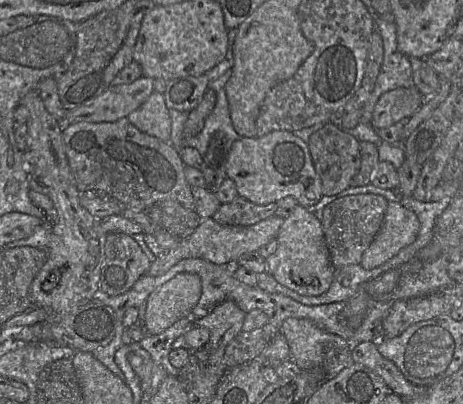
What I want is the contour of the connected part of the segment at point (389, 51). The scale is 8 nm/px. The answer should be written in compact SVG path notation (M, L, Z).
M375 16L376 29L383 40L384 58L374 90L363 107L360 122L365 124L371 124L375 105L384 93L413 85L411 61L408 56L398 50L395 23Z

